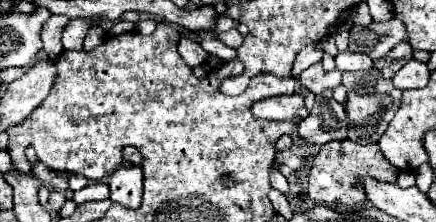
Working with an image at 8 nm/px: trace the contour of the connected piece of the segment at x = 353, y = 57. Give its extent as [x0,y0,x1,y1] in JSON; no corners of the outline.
[335,51,373,71]

